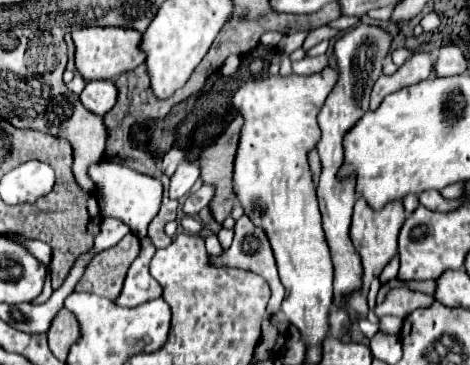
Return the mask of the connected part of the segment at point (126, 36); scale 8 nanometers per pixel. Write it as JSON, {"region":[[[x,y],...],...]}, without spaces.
{"region":[[[89,26],[73,32],[75,42],[75,64],[77,72],[83,74],[87,82],[117,78],[123,72],[129,72],[145,62],[145,52],[141,52],[141,36],[133,28],[115,28],[115,26]]]}

